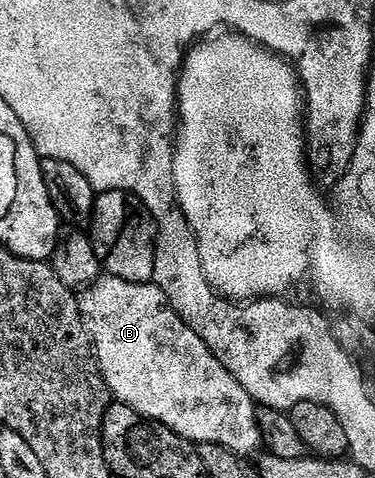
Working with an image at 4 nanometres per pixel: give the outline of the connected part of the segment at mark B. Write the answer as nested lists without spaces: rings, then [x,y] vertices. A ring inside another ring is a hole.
[[[102,274],[89,288],[79,293],[78,299],[80,313],[94,345],[96,360],[100,363],[100,373],[104,375],[108,389],[119,403],[130,406],[150,420],[165,424],[195,445],[217,443],[247,458],[252,456],[251,452],[261,451],[256,401],[246,394],[234,374],[230,374],[230,370],[218,362],[206,342],[202,342],[202,338],[198,338],[198,334],[174,311],[166,294],[162,294],[155,282],[135,284]]]

